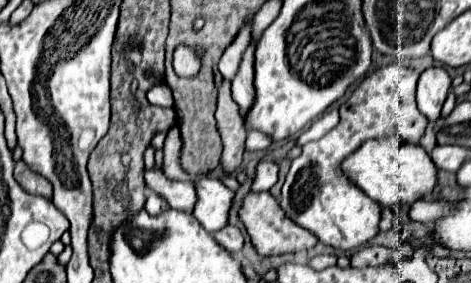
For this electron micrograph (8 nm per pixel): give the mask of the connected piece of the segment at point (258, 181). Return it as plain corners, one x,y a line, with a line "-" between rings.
260,162
256,166
256,176
250,186
250,192
262,192
270,190
278,180
278,166
274,162

